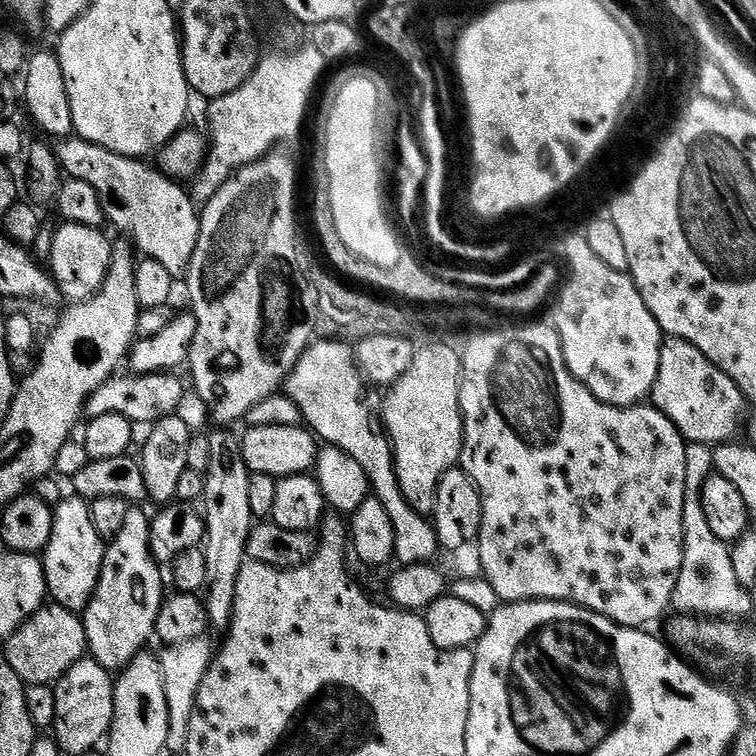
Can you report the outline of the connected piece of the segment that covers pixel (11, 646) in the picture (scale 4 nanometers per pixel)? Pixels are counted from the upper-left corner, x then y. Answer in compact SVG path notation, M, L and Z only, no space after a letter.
M53 602L45 603L3 645L2 651L14 666L14 674L22 678L25 685L55 685L76 662L86 656L88 639L84 621L77 613Z

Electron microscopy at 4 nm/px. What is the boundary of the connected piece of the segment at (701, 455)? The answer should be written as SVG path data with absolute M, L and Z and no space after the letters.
M688 444L686 450L686 478L689 486L684 499L684 553L682 554L682 574L678 574L678 586L672 595L672 608L686 616L705 618L727 618L737 622L752 612L752 595L749 589L738 582L734 574L732 549L722 538L710 530L706 514L700 501L700 484L713 475L713 449L707 444Z

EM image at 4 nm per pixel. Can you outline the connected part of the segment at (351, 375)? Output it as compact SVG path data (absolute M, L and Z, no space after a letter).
M317 339L309 344L284 381L283 391L297 404L304 424L325 445L350 454L350 458L354 458L354 462L366 470L371 495L382 502L390 523L394 525L395 559L401 560L399 563L404 566L431 564L437 559L436 552L441 551L436 541L433 521L418 514L418 510L414 510L414 506L410 506L402 494L396 473L396 458L392 454L392 442L382 419L382 408L378 400L372 397L373 389L356 365L355 351L339 339L331 339Z

